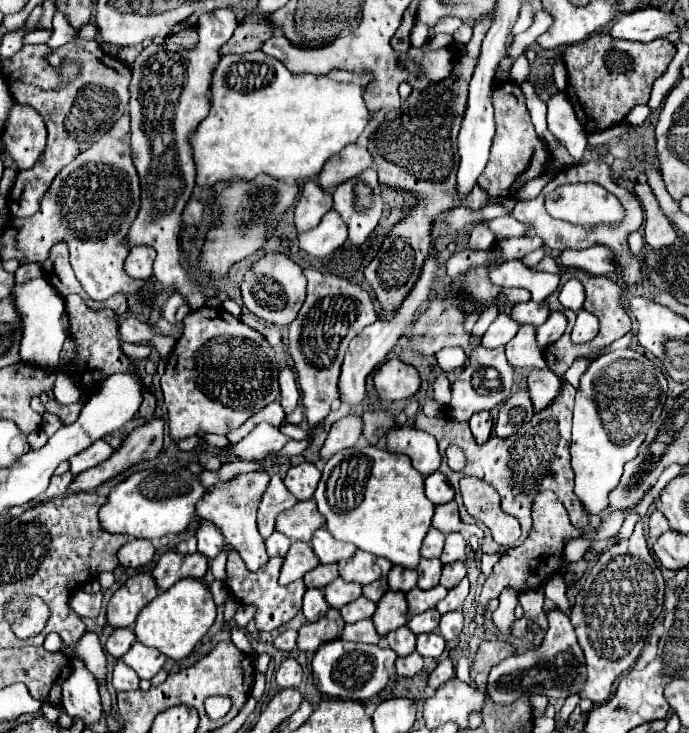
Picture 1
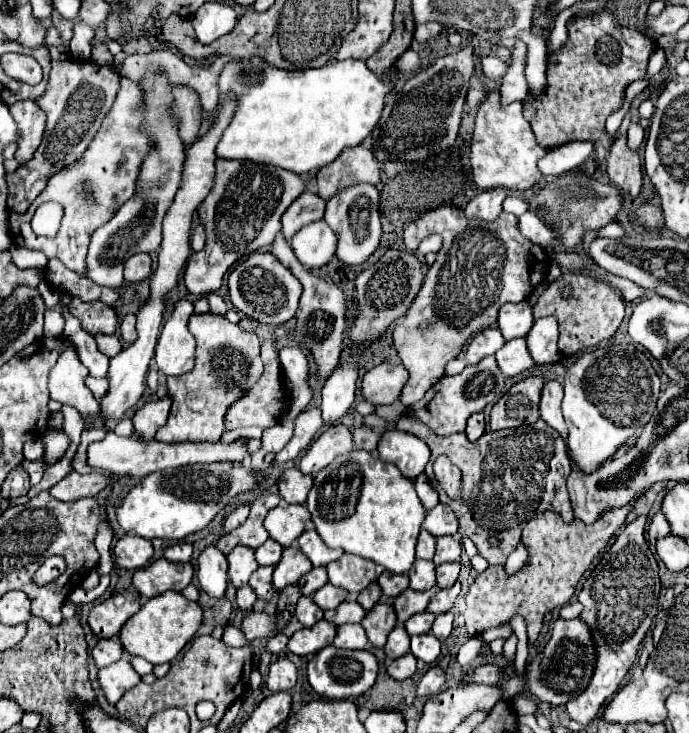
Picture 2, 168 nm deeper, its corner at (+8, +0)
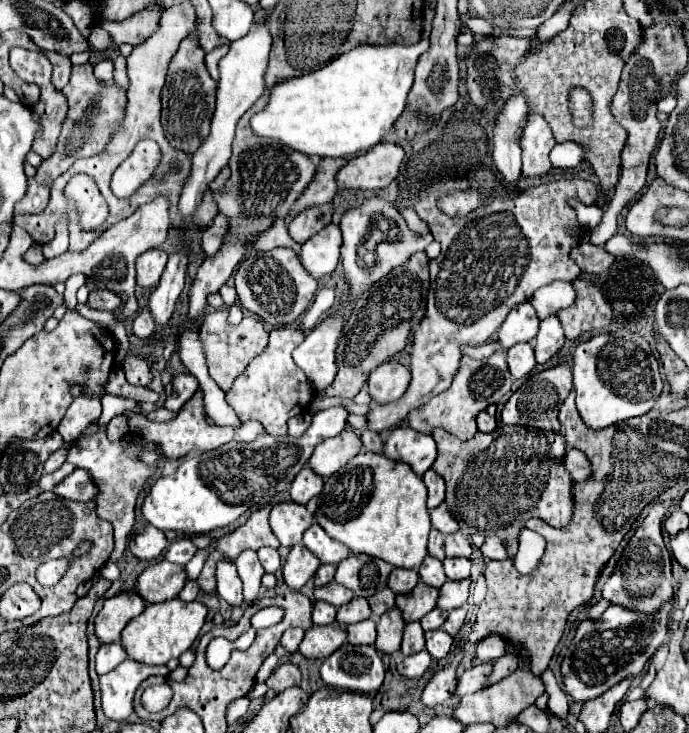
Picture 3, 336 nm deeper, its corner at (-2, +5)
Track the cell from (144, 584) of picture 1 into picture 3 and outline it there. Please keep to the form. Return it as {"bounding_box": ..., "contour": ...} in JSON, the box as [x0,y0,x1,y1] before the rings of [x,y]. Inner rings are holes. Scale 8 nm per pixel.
{"bounding_box":[96,590,146,644],"contour":[[[134,590],[130,592],[120,592],[114,598],[106,600],[102,610],[96,616],[96,636],[102,644],[118,642],[120,632],[128,624],[130,618],[138,616],[146,608],[146,600],[136,594]]]}

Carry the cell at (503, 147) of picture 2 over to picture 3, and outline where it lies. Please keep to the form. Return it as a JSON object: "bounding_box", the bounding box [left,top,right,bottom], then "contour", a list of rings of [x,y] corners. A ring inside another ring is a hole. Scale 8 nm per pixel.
{"bounding_box":[520,112,554,176],"contour":[[[530,112],[526,116],[520,146],[522,146],[522,174],[524,176],[546,176],[552,170],[548,154],[554,146],[554,138],[548,122],[542,114]]]}

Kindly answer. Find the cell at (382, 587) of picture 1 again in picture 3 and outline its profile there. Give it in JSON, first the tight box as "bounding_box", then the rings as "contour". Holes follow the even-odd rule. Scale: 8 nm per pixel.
{"bounding_box":[368,586,396,618],"contour":[[[386,586],[386,588],[378,590],[376,594],[372,594],[372,596],[368,598],[368,602],[370,602],[370,608],[372,608],[372,616],[378,618],[378,616],[384,614],[386,610],[394,608],[394,604],[396,604],[396,594],[392,594],[392,590]]]}

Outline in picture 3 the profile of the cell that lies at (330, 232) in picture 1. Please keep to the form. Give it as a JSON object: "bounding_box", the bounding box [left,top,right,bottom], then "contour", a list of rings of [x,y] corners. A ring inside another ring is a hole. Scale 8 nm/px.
{"bounding_box":[300,222,342,278],"contour":[[[330,222],[308,242],[302,244],[300,262],[314,278],[322,278],[336,268],[340,260],[340,246],[342,246],[340,228],[338,224]]]}

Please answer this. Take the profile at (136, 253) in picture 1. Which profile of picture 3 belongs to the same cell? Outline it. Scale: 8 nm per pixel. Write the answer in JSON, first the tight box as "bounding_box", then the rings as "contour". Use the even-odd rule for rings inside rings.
{"bounding_box":[136,248,168,288],"contour":[[[160,248],[144,252],[136,260],[136,284],[142,288],[154,288],[156,282],[160,280],[160,274],[164,272],[168,254]]]}

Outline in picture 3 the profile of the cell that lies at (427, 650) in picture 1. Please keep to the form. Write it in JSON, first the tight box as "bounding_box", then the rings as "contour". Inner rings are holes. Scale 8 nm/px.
{"bounding_box":[426,630,452,658],"contour":[[[432,630],[426,632],[426,650],[430,652],[432,658],[444,658],[450,652],[452,646],[452,636],[448,636],[444,630]]]}

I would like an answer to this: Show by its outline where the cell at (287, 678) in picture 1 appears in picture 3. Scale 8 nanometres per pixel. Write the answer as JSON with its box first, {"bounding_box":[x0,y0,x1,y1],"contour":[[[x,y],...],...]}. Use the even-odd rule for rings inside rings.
{"bounding_box":[266,662,302,692],"contour":[[[284,662],[282,666],[278,666],[274,670],[274,674],[266,680],[268,682],[268,688],[274,690],[274,692],[282,692],[286,688],[292,688],[292,686],[300,686],[302,682],[302,672],[298,666],[294,666],[292,662]]]}

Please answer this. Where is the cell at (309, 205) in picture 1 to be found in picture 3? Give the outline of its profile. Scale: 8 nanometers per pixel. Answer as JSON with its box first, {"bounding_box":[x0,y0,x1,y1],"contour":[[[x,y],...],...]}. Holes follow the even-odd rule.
{"bounding_box":[288,204,332,244],"contour":[[[322,204],[322,206],[312,206],[312,208],[306,208],[302,210],[296,218],[290,220],[288,224],[288,230],[290,230],[290,236],[304,244],[310,236],[314,236],[318,230],[322,230],[326,224],[330,224],[332,220],[332,204]]]}

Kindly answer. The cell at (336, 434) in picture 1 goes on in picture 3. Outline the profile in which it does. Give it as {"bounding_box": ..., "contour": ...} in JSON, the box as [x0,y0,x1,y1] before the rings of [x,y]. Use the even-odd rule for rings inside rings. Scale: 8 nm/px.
{"bounding_box":[308,428,362,478],"contour":[[[346,428],[342,434],[328,438],[320,446],[316,446],[314,454],[308,460],[308,466],[316,474],[328,478],[330,474],[346,466],[346,462],[354,458],[360,452],[360,448],[362,448],[362,440],[358,432],[352,428]]]}

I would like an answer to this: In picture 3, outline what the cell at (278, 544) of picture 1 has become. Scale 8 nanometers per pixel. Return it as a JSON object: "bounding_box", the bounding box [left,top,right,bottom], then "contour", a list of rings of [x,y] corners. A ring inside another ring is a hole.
{"bounding_box":[258,548,280,574],"contour":[[[260,548],[258,558],[260,558],[264,570],[270,574],[274,574],[280,568],[280,554],[276,548]]]}

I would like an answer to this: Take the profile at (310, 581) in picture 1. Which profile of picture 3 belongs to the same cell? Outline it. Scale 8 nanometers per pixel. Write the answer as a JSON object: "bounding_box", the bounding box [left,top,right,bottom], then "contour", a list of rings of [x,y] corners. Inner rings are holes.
{"bounding_box":[314,564,336,586],"contour":[[[322,564],[316,574],[314,574],[314,586],[326,586],[328,582],[334,580],[334,572],[336,572],[336,566],[334,564]]]}

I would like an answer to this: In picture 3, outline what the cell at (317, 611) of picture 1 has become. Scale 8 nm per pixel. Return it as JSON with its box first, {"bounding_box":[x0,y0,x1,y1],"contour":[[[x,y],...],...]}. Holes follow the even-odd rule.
{"bounding_box":[312,600,336,626],"contour":[[[320,600],[314,604],[314,612],[312,612],[314,624],[324,626],[324,624],[330,624],[334,618],[336,618],[336,608],[332,604],[320,602]]]}

